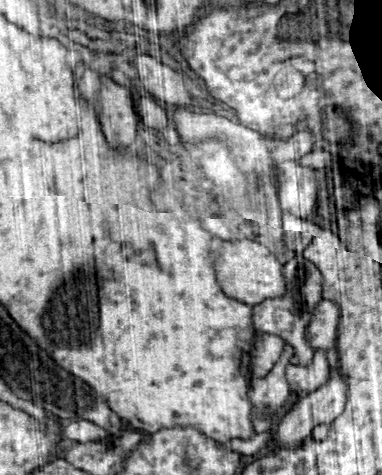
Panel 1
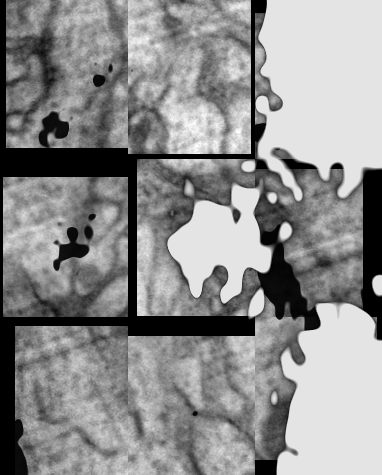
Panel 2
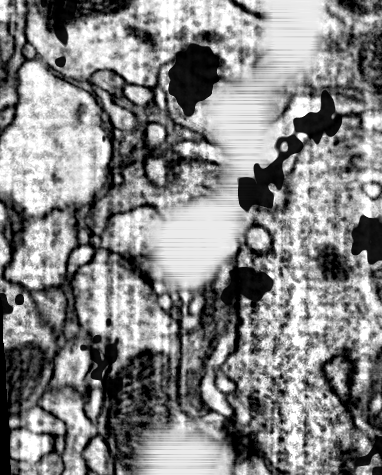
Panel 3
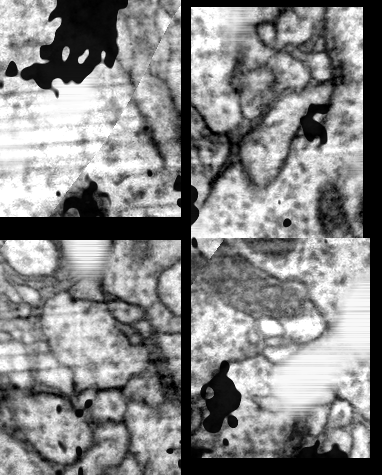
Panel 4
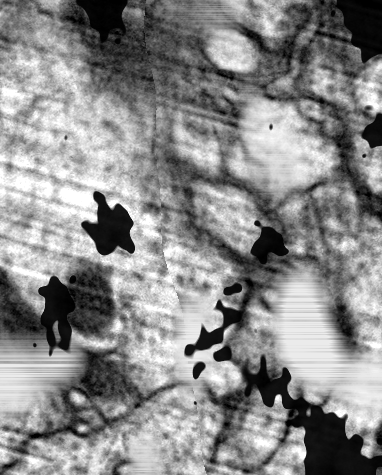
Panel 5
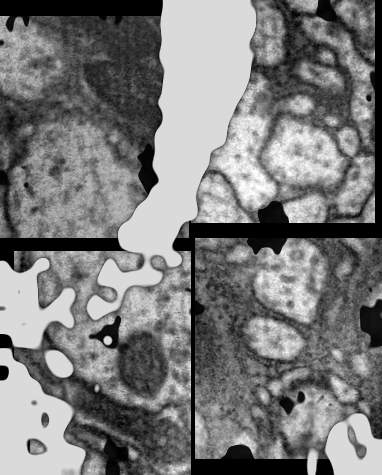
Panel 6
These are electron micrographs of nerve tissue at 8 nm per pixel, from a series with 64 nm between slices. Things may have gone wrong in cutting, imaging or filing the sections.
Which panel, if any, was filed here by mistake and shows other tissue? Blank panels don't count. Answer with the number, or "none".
3

